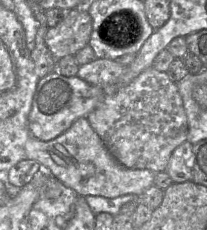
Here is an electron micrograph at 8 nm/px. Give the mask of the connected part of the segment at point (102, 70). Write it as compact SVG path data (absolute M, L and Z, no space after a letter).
M96 58L79 67L77 76L101 88L105 93L99 105L86 118L117 162L130 169L164 172L173 151L187 140L188 134L188 120L177 83L171 80L168 72L158 71L152 66L140 73L127 86L119 87L119 78L124 72L125 66L112 59Z

